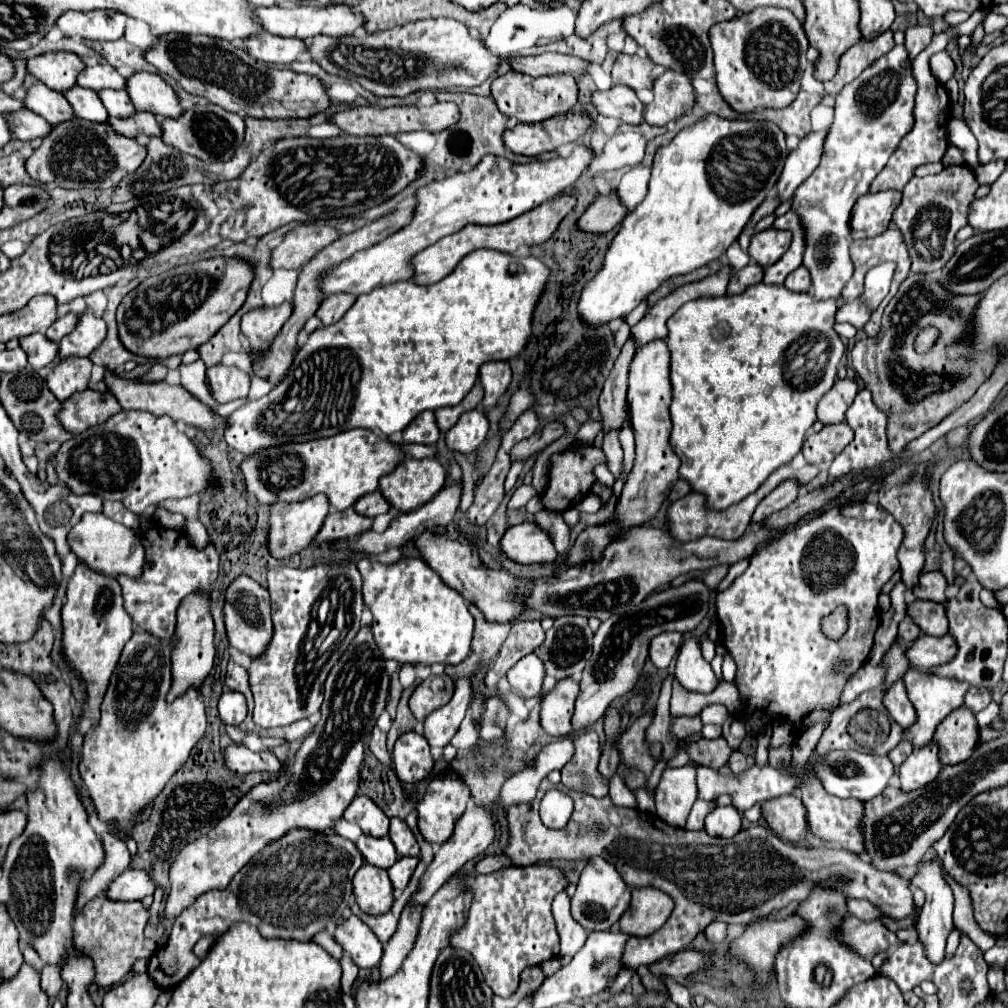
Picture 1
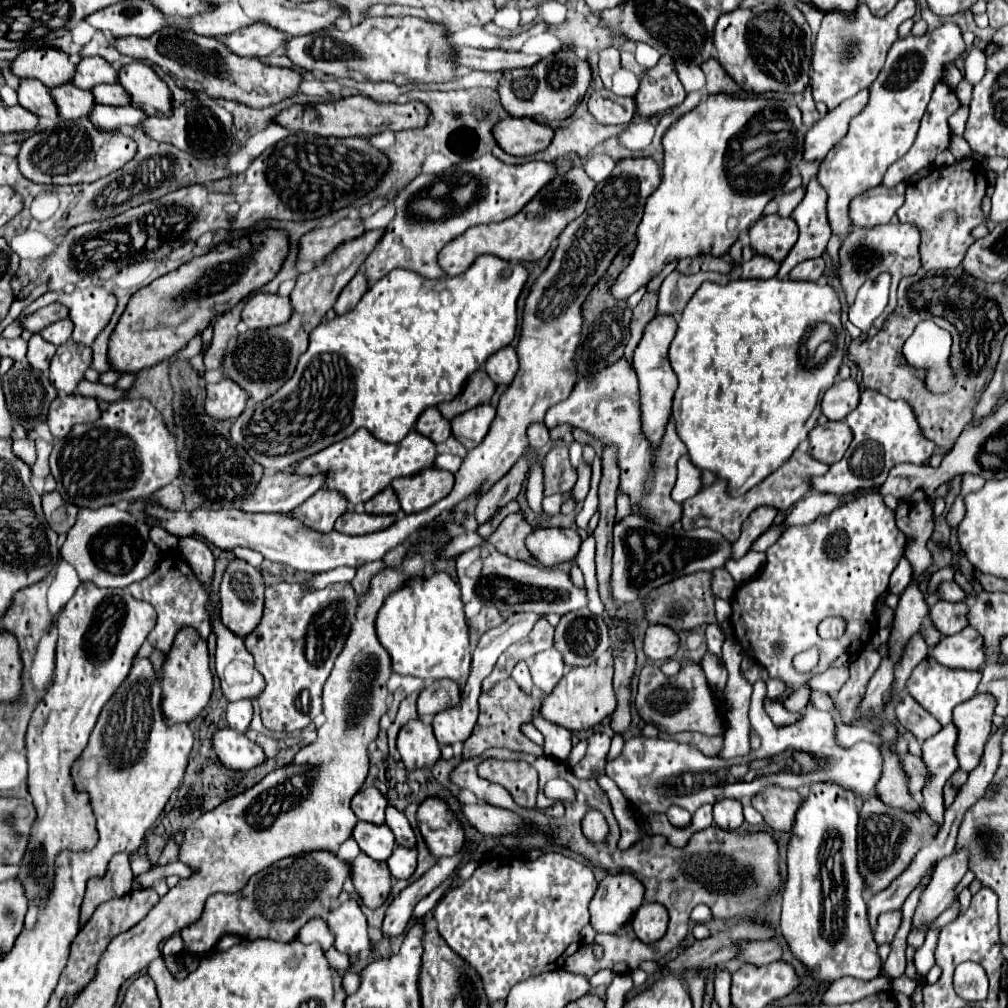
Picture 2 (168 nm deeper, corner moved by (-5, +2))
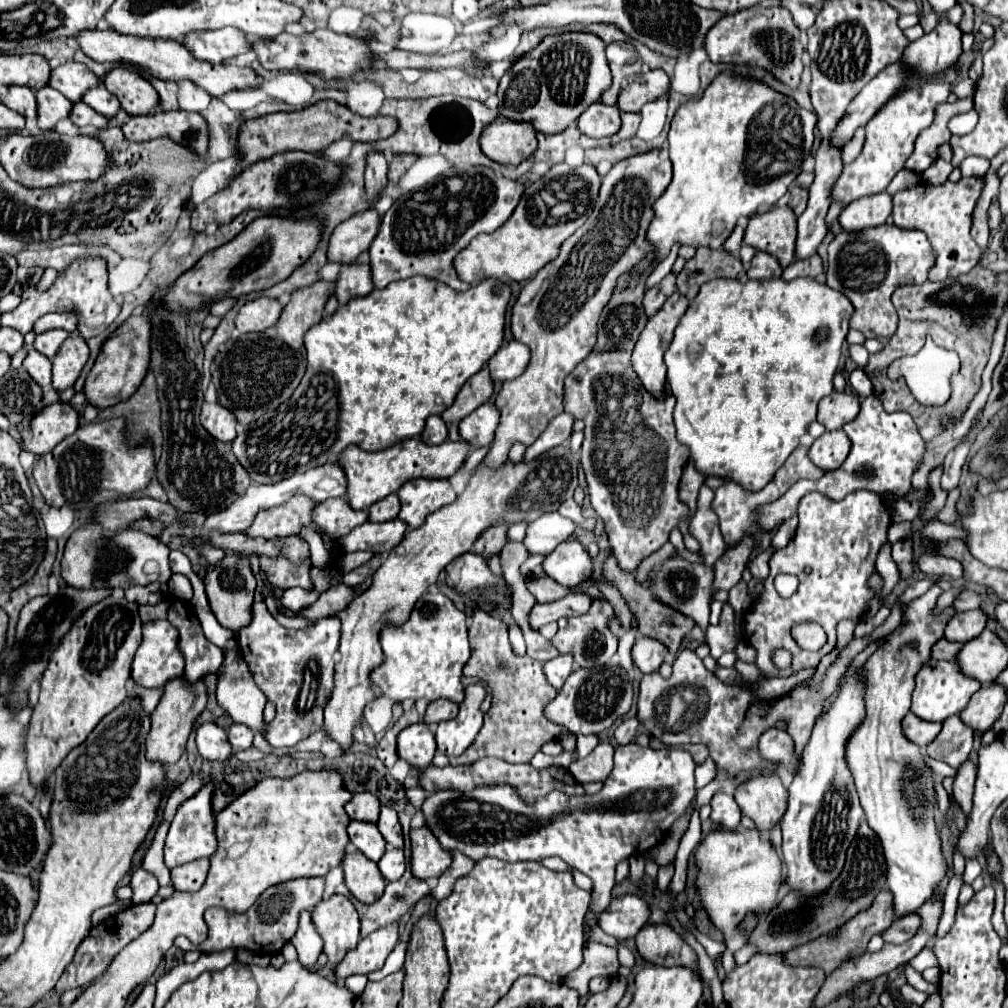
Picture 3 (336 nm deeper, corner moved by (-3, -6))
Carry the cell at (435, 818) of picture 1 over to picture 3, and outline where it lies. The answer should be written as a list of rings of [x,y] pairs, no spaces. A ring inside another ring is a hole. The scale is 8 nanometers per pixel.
[[[428,826],[410,832],[412,840],[412,874],[420,880],[440,878],[452,864],[452,852],[442,850]]]

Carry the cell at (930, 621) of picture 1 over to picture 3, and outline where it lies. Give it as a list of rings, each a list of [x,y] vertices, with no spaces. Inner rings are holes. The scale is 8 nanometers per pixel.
[[[970,610],[970,612],[956,612],[954,618],[946,624],[944,638],[954,642],[968,642],[976,638],[986,628],[986,616],[982,610]]]

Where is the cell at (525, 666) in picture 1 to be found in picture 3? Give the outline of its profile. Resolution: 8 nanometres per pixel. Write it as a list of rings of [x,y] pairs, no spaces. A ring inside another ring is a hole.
[[[564,654],[564,656],[558,656],[558,658],[552,658],[544,664],[544,674],[546,674],[546,680],[550,682],[550,686],[554,686],[556,690],[562,688],[562,684],[566,682],[566,678],[570,676],[574,668],[574,660],[570,654]]]

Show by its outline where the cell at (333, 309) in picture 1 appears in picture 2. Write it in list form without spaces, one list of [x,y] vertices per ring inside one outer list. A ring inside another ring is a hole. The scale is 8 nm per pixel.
[[[358,270],[358,274],[340,292],[340,296],[334,304],[336,314],[346,314],[348,310],[352,310],[360,302],[360,298],[366,294],[366,290],[368,290],[368,280],[364,276],[364,270]]]

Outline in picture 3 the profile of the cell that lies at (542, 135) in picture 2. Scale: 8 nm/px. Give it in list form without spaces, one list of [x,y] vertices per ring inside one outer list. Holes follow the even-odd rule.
[[[496,118],[480,138],[482,152],[506,166],[518,166],[536,152],[536,130],[530,124],[514,122],[508,118]]]

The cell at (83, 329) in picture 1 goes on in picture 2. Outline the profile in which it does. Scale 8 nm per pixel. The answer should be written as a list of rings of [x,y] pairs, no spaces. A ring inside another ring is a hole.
[[[92,284],[90,288],[84,288],[84,290],[74,290],[70,294],[66,292],[46,292],[44,296],[40,296],[38,300],[34,300],[10,326],[6,326],[6,330],[2,332],[2,336],[8,336],[8,338],[18,338],[22,334],[22,324],[20,320],[26,318],[28,314],[32,314],[36,310],[36,306],[46,306],[48,302],[60,302],[64,306],[68,306],[70,310],[70,320],[74,322],[74,334],[72,334],[72,340],[74,342],[80,342],[80,344],[92,344],[96,334],[100,334],[100,330],[110,322],[114,310],[116,310],[116,296],[112,292],[108,292],[104,286],[98,286],[98,284]]]

